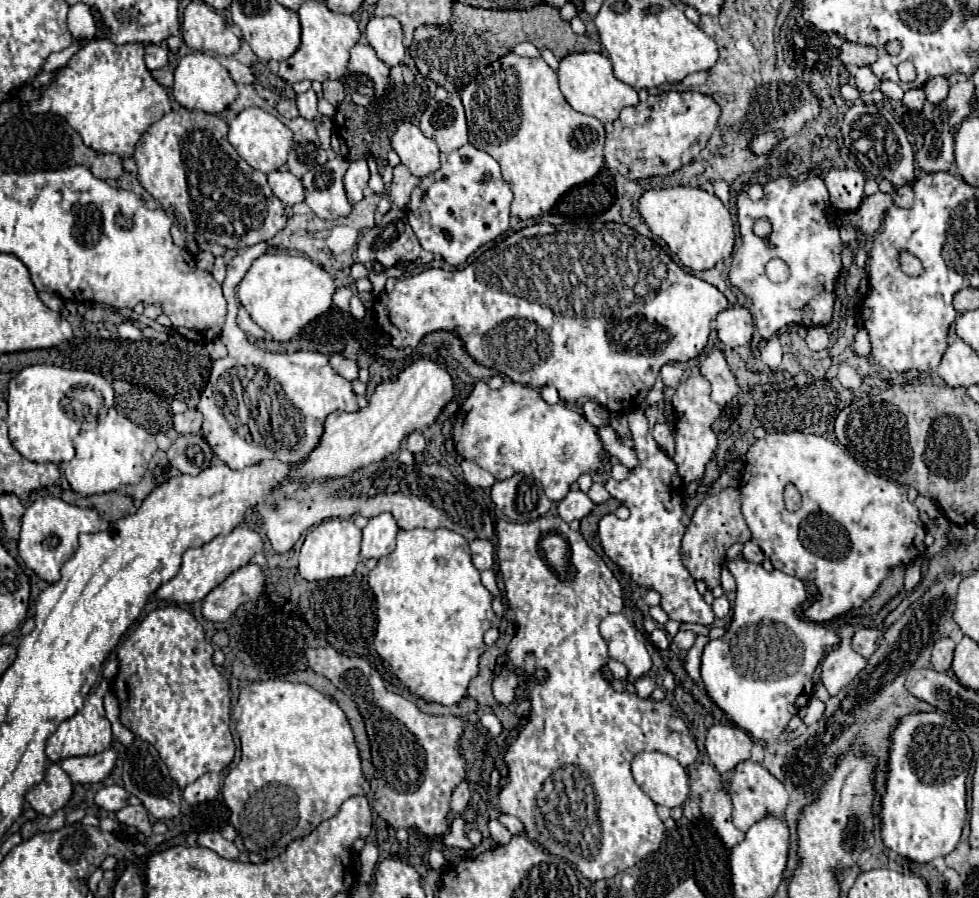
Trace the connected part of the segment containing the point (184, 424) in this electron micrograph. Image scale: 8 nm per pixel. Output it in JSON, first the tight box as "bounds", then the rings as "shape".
{"bounds":[174,408,202,434],"shape":[[[188,408],[184,414],[174,416],[174,430],[178,434],[198,434],[202,428],[202,414],[196,408]]]}

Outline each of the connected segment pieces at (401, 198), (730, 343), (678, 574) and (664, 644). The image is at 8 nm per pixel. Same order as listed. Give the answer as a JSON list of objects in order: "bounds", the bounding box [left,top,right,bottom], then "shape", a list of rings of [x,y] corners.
[{"bounds":[390,164,420,208],"shape":[[[398,164],[394,166],[394,178],[392,178],[392,184],[390,184],[390,200],[398,206],[398,208],[404,208],[408,204],[408,198],[410,198],[410,192],[412,188],[420,182],[420,178],[416,178],[404,164]]]},{"bounds":[716,306,754,348],"shape":[[[734,306],[734,308],[722,310],[716,316],[716,332],[724,346],[738,348],[750,342],[754,332],[754,320],[746,308]]]},{"bounds":[598,410,716,626],"shape":[[[632,410],[628,414],[628,426],[634,438],[634,450],[640,458],[640,466],[634,468],[624,482],[606,482],[606,490],[610,492],[610,496],[620,498],[628,506],[630,518],[618,520],[614,516],[604,516],[600,520],[598,536],[604,552],[614,550],[616,554],[608,552],[608,556],[628,556],[628,560],[632,560],[634,564],[618,568],[622,572],[628,572],[636,584],[658,590],[662,594],[660,606],[672,620],[712,626],[716,620],[716,616],[712,614],[712,606],[706,604],[704,598],[696,592],[694,578],[682,564],[680,556],[680,540],[686,530],[682,512],[684,482],[676,472],[674,460],[654,442],[642,410]]]},{"bounds":[650,628,668,650],"shape":[[[656,628],[652,634],[650,634],[650,640],[652,644],[658,648],[658,650],[668,650],[668,636],[662,628]]]}]

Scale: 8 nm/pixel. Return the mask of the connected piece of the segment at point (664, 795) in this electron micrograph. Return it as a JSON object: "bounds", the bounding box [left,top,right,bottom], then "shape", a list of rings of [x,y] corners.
{"bounds":[632,752,690,808],"shape":[[[642,752],[632,762],[632,774],[636,784],[650,796],[654,804],[666,808],[682,806],[688,800],[690,786],[688,774],[678,764],[662,752]]]}

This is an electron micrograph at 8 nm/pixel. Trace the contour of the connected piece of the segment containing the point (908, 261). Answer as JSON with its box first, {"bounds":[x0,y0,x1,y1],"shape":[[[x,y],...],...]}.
{"bounds":[898,250,924,276],"shape":[[[900,250],[898,260],[900,260],[900,268],[902,268],[902,272],[908,274],[908,276],[920,276],[920,274],[924,272],[920,260],[918,260],[914,254],[910,254],[908,250]]]}

